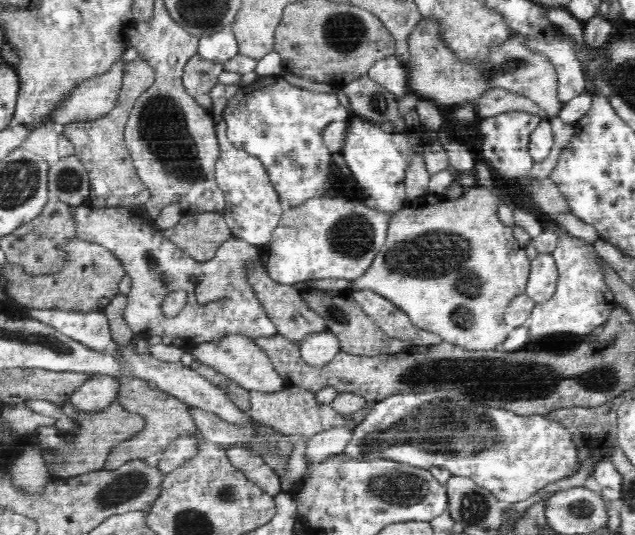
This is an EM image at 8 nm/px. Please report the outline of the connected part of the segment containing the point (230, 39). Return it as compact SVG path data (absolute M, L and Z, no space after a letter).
M232 27L220 29L219 32L205 33L199 38L198 54L214 63L223 64L238 55L238 43Z

